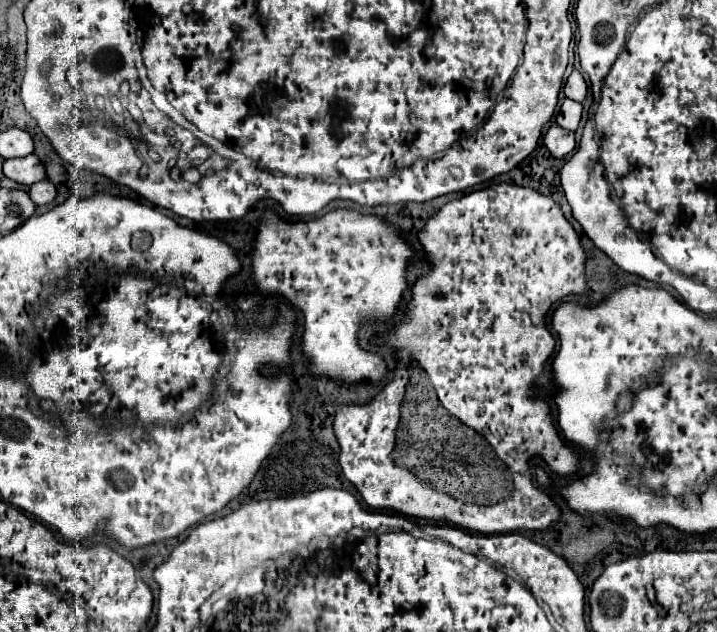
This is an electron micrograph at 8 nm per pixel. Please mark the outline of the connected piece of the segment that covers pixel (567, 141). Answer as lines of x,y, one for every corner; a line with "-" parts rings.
553,123
553,125
547,129
547,133
545,133
545,137
543,137
543,143
545,143
545,147
549,149
549,153
551,153
553,157
561,159
561,157
569,155
569,153
575,149
575,133
559,127
557,123

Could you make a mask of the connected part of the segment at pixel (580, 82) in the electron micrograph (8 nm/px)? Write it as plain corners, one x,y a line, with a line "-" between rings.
573,71
569,75
569,79
565,81
565,87
563,87
563,93
565,93
565,97
569,97
573,101
583,101
585,99
587,83
585,83
585,79
579,71

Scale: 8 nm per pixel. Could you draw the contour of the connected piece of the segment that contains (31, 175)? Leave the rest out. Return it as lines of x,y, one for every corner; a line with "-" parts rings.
27,155
23,159
7,159
3,163
3,173
21,185
33,185
45,179
45,167
37,155

